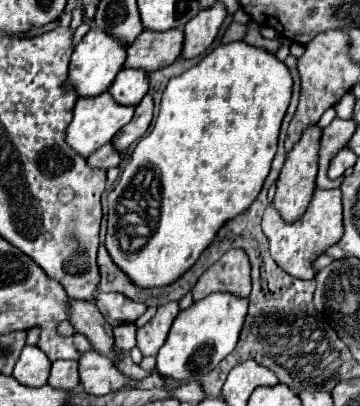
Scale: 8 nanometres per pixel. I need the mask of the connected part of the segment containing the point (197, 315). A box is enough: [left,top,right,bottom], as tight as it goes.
[157,292,247,382]

